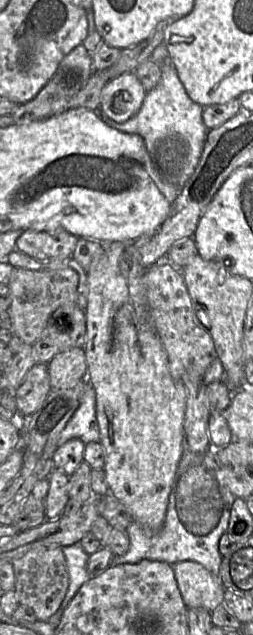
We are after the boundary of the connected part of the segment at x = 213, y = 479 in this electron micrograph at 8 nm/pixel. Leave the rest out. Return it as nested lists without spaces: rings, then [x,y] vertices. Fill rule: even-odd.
[[[212,447],[205,453],[187,450],[176,471],[163,528],[151,536],[137,522],[132,522],[126,529],[130,539],[129,550],[124,555],[115,555],[110,566],[138,563],[145,559],[171,565],[181,561],[196,561],[219,576],[223,557],[219,552],[219,540],[228,530],[231,509],[236,499],[217,463],[216,449]]]

